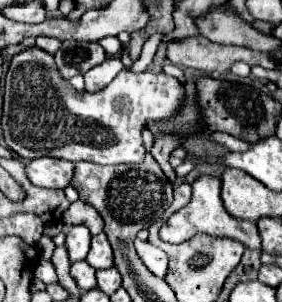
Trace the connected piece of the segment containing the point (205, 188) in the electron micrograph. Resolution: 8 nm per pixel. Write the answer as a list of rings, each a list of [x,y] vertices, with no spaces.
[[[202,174],[202,176],[198,176],[192,182],[192,200],[184,208],[180,208],[178,212],[174,212],[168,218],[168,222],[160,228],[162,240],[172,242],[172,244],[186,242],[186,240],[190,240],[196,234],[226,236],[226,238],[242,242],[250,250],[260,250],[260,236],[258,236],[256,222],[238,220],[232,214],[228,214],[228,210],[222,204],[222,198],[220,198],[220,178],[214,178],[214,176],[208,176],[208,174]]]

